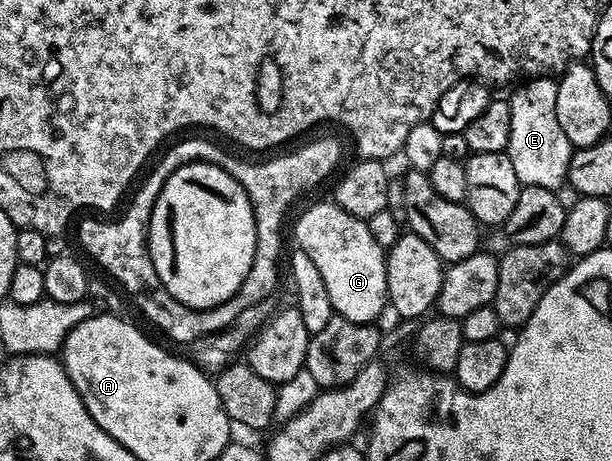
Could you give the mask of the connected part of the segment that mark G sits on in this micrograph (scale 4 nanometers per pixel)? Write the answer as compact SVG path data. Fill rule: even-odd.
M335 201L316 202L309 210L300 214L296 222L296 243L295 245L310 260L314 260L322 281L326 284L326 292L330 295L330 304L333 311L339 317L355 322L375 323L376 317L388 306L388 289L386 288L386 251L380 247L378 240L370 236L370 228L367 221L355 218L346 212Z

